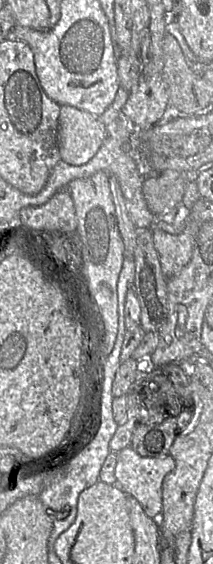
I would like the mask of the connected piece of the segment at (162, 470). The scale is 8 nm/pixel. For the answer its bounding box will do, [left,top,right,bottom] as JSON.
[115,446,175,519]

